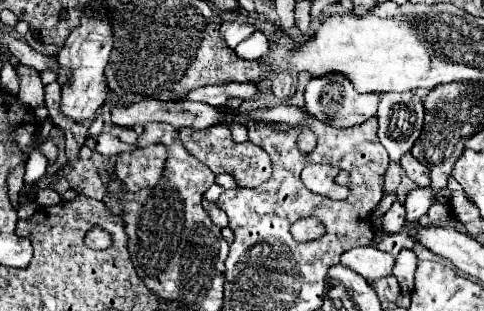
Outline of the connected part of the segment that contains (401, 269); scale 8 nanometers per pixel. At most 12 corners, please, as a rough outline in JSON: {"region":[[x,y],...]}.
{"region":[[412,250],[396,256],[392,274],[402,294],[412,292],[418,258]]}

